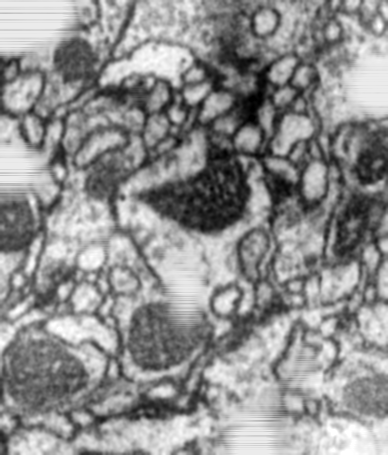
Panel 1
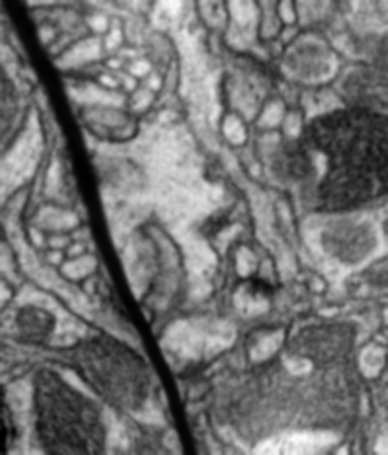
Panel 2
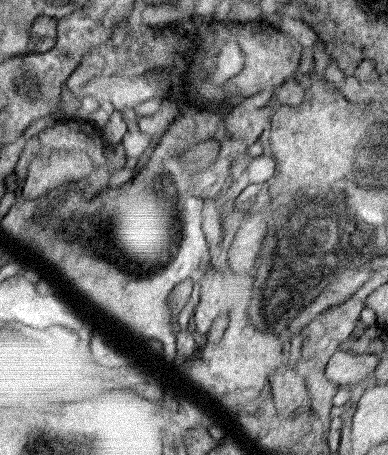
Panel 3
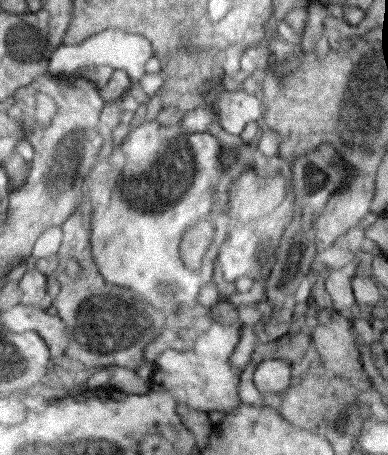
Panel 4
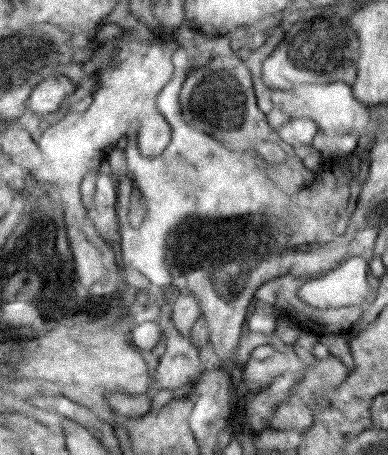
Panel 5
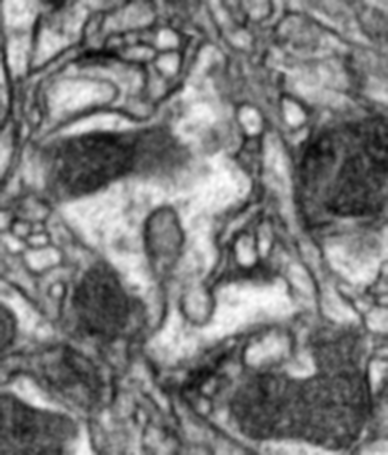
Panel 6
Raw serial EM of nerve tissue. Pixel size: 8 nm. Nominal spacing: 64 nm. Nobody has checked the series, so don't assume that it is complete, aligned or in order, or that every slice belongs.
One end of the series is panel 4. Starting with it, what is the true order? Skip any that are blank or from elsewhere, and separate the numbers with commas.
4, 1, 3, 5, 6, 2

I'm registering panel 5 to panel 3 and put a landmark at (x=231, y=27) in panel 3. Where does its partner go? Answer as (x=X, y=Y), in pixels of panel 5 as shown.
(x=205, y=452)

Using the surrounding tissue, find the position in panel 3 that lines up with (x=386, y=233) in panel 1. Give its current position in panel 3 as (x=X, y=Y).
(x=320, y=310)

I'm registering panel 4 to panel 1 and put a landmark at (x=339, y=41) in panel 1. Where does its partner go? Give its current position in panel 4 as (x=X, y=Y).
(x=283, y=53)

